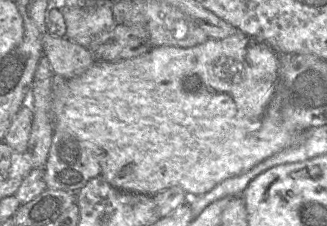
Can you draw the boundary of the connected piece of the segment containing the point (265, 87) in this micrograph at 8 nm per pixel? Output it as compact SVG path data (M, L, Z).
M238 33L222 40L208 39L206 42L191 48L162 46L127 60L117 62L96 61L83 74L67 79L59 84L63 77L55 76L53 80L52 110L54 115L54 130L62 130L82 141L92 143L98 149L98 160L102 176L114 188L155 196L157 193L171 188L182 188L189 197L201 196L212 190L227 178L241 175L268 157L294 145L299 133L286 130L280 113L279 97L275 99L275 86L280 69L280 56L273 48Z

